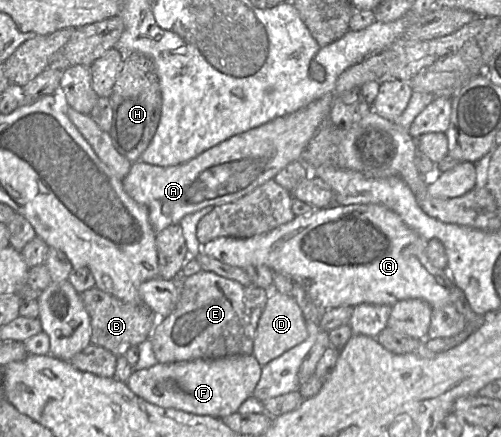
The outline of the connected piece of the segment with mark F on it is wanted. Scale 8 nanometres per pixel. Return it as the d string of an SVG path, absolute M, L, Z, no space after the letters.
M253 354L234 355L172 363L158 362L150 368L133 371L126 384L133 393L154 405L221 419L237 412L240 405L252 395L261 377L261 372L262 366Z

